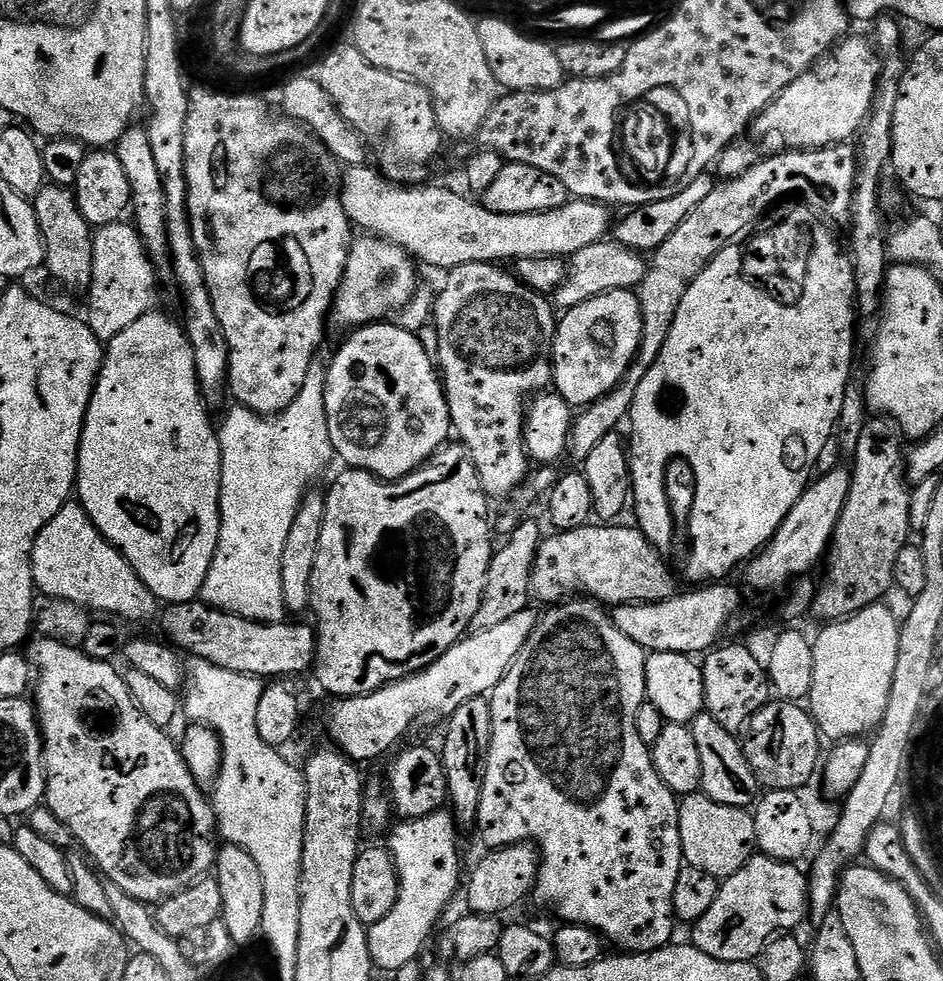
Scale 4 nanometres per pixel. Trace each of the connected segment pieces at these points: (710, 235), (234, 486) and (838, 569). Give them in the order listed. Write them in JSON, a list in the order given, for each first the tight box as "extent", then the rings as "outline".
[{"extent":[570,143,858,462],"outline":[[[851,143],[834,144],[830,148],[785,150],[767,156],[766,160],[759,159],[741,176],[717,183],[716,188],[710,190],[710,195],[686,217],[686,222],[682,222],[682,226],[678,226],[678,230],[674,230],[674,234],[670,234],[670,238],[651,253],[648,273],[638,289],[643,324],[640,348],[623,380],[602,399],[587,405],[581,416],[579,413],[573,419],[570,452],[573,457],[577,456],[577,461],[582,462],[590,450],[606,438],[606,434],[617,431],[621,427],[619,424],[629,419],[634,394],[650,366],[654,366],[658,354],[662,354],[662,346],[666,346],[666,338],[670,338],[670,326],[674,326],[674,314],[678,314],[678,306],[682,306],[682,298],[686,298],[686,290],[694,278],[706,270],[709,262],[723,248],[739,241],[757,221],[767,217],[773,211],[775,200],[783,196],[801,196],[808,200],[804,202],[809,209],[823,214],[829,221],[847,221],[851,217],[858,167],[858,152]]]},{"extent":[200,358,334,624],"outline":[[[317,358],[312,361],[312,365],[310,366],[310,370],[308,371],[308,377],[306,378],[306,382],[302,386],[302,390],[298,394],[298,398],[294,398],[294,402],[290,402],[290,406],[286,406],[286,410],[282,410],[277,416],[260,416],[254,410],[250,410],[249,408],[232,406],[232,409],[230,409],[229,412],[225,414],[224,421],[222,421],[221,424],[219,421],[218,435],[220,437],[220,453],[222,454],[222,478],[220,479],[220,533],[218,534],[218,546],[216,547],[216,553],[214,554],[214,558],[212,559],[212,565],[210,566],[210,570],[206,574],[206,582],[204,583],[204,585],[202,586],[202,590],[200,591],[200,596],[202,597],[203,603],[209,604],[211,608],[217,608],[218,610],[222,610],[223,612],[229,612],[230,614],[234,614],[235,616],[241,616],[242,618],[246,618],[247,620],[257,620],[259,624],[278,624],[285,619],[286,609],[284,606],[284,599],[282,598],[282,550],[286,550],[286,537],[290,534],[290,526],[294,526],[294,514],[298,514],[300,504],[302,501],[304,501],[306,493],[309,491],[309,489],[313,487],[313,485],[315,485],[312,483],[314,483],[315,480],[318,479],[319,476],[327,470],[328,463],[330,463],[331,460],[334,460],[332,443],[330,442],[330,430],[328,429],[326,402],[324,401],[324,381],[326,379],[326,364],[325,361],[322,362],[322,360],[323,359]]]},{"extent":[814,418,913,622],"outline":[[[872,418],[867,421],[865,428],[862,430],[862,436],[859,439],[858,450],[854,460],[851,461],[850,471],[852,473],[852,481],[850,482],[850,494],[846,498],[846,506],[842,506],[842,514],[838,518],[838,526],[832,535],[832,543],[826,553],[826,565],[828,569],[824,572],[824,581],[819,581],[816,589],[816,602],[814,605],[815,615],[821,616],[821,621],[835,622],[837,620],[844,620],[847,616],[853,616],[855,612],[860,612],[866,606],[871,604],[879,604],[885,599],[884,595],[888,592],[888,587],[893,587],[894,581],[892,575],[894,574],[894,562],[898,562],[898,554],[902,554],[902,550],[909,547],[910,540],[908,535],[913,535],[913,528],[910,526],[910,498],[912,493],[910,485],[906,479],[906,448],[900,445],[902,441],[902,433],[896,427],[893,421],[887,418]]]}]

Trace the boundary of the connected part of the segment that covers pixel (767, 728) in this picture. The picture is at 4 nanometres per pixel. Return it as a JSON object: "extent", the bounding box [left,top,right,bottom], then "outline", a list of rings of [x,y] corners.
{"extent":[743,699,822,792],"outline":[[[781,699],[769,702],[749,719],[747,732],[748,740],[743,741],[744,753],[765,789],[794,792],[810,783],[815,772],[817,775],[822,764],[822,737],[807,707]]]}

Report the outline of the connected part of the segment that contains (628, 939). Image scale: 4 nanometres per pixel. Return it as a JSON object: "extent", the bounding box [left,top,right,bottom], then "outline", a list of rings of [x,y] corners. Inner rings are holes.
{"extent":[476,598,685,954],"outline":[[[568,598],[549,607],[548,616],[539,617],[534,634],[510,666],[510,670],[498,682],[490,694],[492,705],[492,741],[490,758],[486,766],[486,782],[482,786],[482,802],[478,806],[476,824],[484,839],[485,849],[509,848],[512,844],[531,844],[540,853],[540,871],[536,873],[534,900],[544,908],[556,908],[564,924],[581,924],[593,928],[609,945],[617,944],[624,954],[653,952],[667,948],[673,943],[672,936],[678,929],[674,914],[674,886],[678,882],[680,869],[685,867],[680,833],[680,806],[676,793],[671,792],[658,778],[650,746],[642,742],[638,734],[638,710],[644,703],[646,690],[646,662],[648,656],[622,630],[616,628],[611,615],[602,607],[599,600],[591,598]]]}

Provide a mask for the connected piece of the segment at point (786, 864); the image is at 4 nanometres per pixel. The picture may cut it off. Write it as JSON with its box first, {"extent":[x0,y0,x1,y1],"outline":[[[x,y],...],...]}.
{"extent":[690,854,809,964],"outline":[[[757,854],[750,858],[750,862],[746,862],[746,866],[742,866],[742,870],[738,870],[734,875],[727,877],[721,883],[720,889],[718,890],[718,898],[714,898],[714,906],[710,906],[710,910],[706,910],[706,914],[702,914],[702,918],[696,921],[694,927],[691,929],[692,936],[690,936],[690,942],[698,950],[702,950],[702,954],[710,954],[710,958],[718,958],[722,962],[742,962],[743,964],[755,961],[759,956],[760,952],[768,941],[775,937],[777,934],[788,934],[799,926],[803,920],[809,915],[808,910],[808,877],[802,871],[799,872],[795,863],[786,860],[775,860],[769,856],[763,854]]]}

